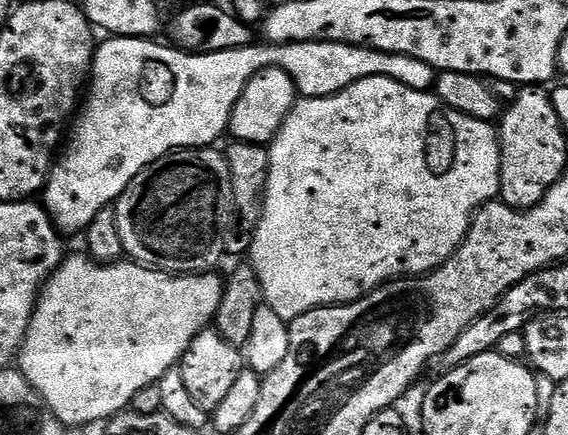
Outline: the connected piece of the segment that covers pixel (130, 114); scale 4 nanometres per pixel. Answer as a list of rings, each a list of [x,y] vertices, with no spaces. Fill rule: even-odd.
[[[123,37],[105,38],[105,43],[95,48],[92,56],[92,70],[90,72],[90,90],[87,92],[86,98],[83,100],[82,106],[79,108],[78,114],[75,116],[74,122],[70,127],[70,134],[67,136],[66,142],[63,144],[62,150],[59,152],[58,158],[53,162],[52,172],[48,174],[48,184],[42,192],[42,206],[47,211],[53,223],[61,232],[80,231],[83,232],[90,225],[90,221],[94,221],[94,217],[98,217],[98,213],[104,207],[112,207],[120,194],[130,185],[130,181],[134,181],[134,177],[138,177],[138,173],[142,173],[142,169],[146,169],[152,163],[157,163],[159,159],[166,155],[172,154],[174,151],[182,151],[185,149],[208,149],[213,146],[214,142],[220,135],[224,135],[228,130],[229,119],[232,116],[234,105],[238,101],[238,97],[242,95],[242,89],[245,85],[257,75],[258,72],[264,71],[268,67],[280,67],[294,81],[297,94],[305,99],[321,99],[324,96],[336,95],[352,84],[356,84],[366,77],[386,76],[391,80],[396,80],[400,84],[406,85],[407,88],[415,91],[429,91],[435,86],[437,72],[429,63],[418,61],[417,58],[406,57],[404,54],[386,54],[382,50],[370,50],[368,47],[354,46],[352,43],[342,42],[296,42],[287,44],[268,44],[253,43],[246,47],[234,48],[223,52],[214,52],[209,55],[189,55],[187,51],[177,49],[175,46],[167,45],[163,47],[160,43],[152,43],[151,38],[147,39],[126,39]]]

